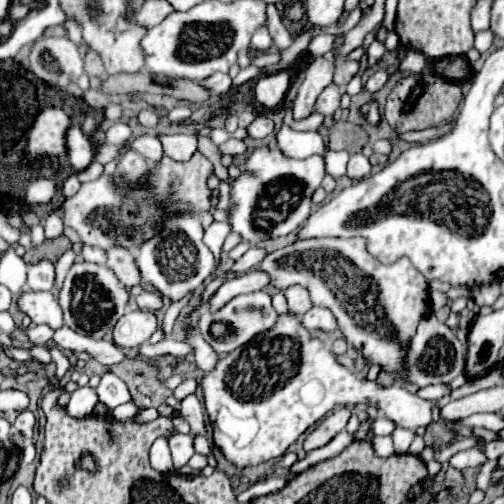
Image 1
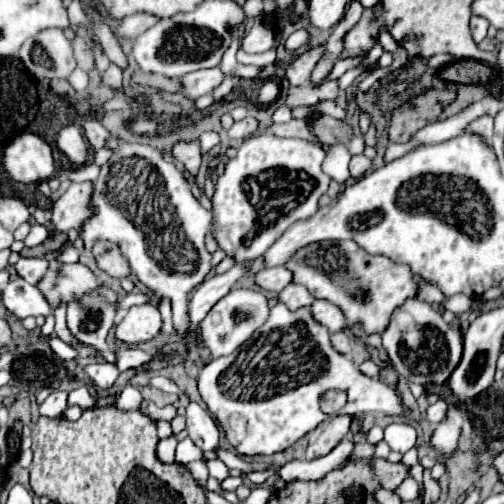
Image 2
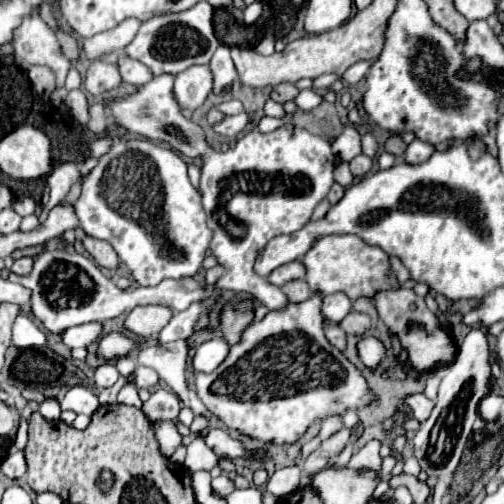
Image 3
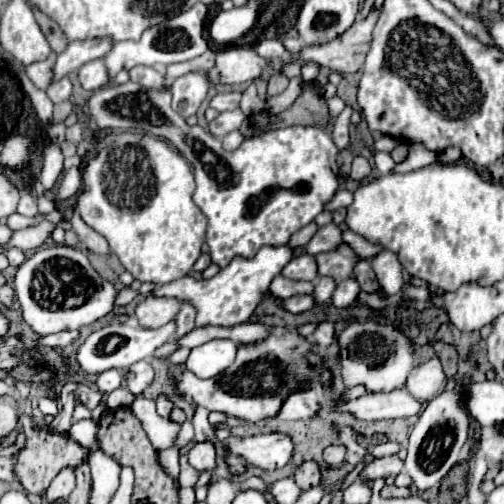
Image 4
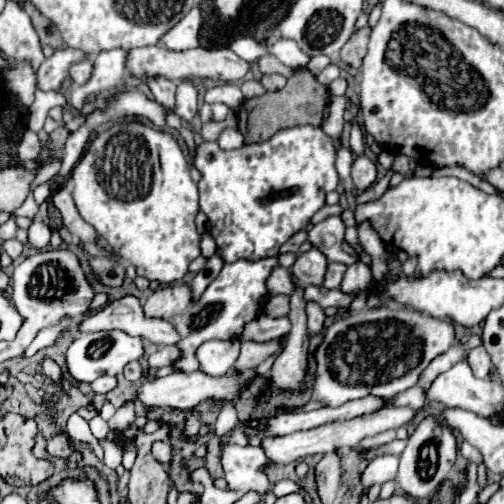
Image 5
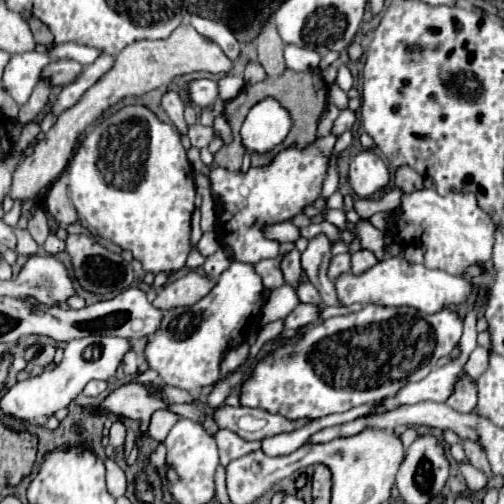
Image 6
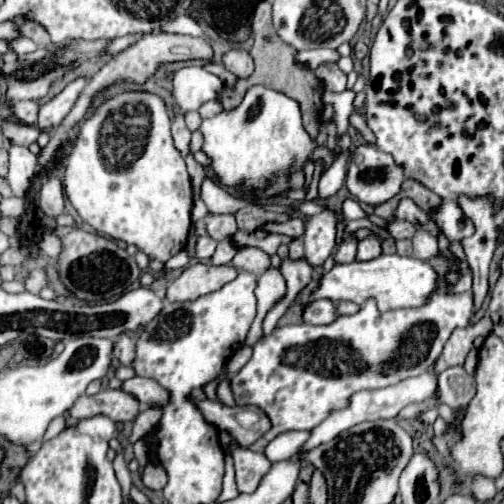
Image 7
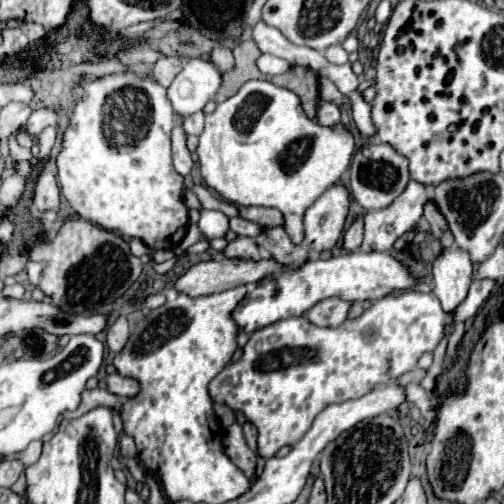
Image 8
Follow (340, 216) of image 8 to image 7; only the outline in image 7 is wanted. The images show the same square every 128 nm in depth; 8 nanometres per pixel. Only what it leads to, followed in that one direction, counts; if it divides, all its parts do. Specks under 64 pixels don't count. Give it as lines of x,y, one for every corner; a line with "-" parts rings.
326,208
320,214
304,218
304,224
306,224
306,232
302,238
306,250
304,256
312,266
320,266
336,248
338,214

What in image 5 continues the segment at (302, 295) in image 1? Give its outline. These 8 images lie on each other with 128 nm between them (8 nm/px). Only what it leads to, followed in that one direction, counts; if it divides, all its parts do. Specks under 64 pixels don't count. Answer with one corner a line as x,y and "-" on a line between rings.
274,266
274,270
270,272
270,276
266,280
266,286
268,286
270,294
292,294
290,270
286,270
282,266

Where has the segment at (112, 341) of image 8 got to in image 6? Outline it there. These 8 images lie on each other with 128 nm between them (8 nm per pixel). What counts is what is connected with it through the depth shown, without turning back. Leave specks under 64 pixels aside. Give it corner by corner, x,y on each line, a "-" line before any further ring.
128,350
124,360
122,360
122,368
124,368
124,374
128,376
134,376
138,372
138,356
134,350

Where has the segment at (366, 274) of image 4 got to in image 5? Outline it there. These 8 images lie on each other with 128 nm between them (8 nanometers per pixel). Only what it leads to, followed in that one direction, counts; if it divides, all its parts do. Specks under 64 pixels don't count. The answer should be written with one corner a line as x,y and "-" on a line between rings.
328,216
326,220
322,220
320,224
312,226
308,230
308,240
312,242
312,246
316,246
320,252
324,252
324,256
330,262
342,262
346,266
350,266
352,262
358,260
358,254
354,248
350,248
344,240
344,224
340,216

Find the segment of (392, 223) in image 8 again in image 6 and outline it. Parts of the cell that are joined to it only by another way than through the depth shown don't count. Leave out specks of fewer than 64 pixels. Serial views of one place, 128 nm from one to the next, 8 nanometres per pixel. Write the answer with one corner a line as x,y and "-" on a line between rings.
358,250
352,254
352,272
360,274
360,272
372,268
372,264
376,264
376,262
378,262
378,258
372,250

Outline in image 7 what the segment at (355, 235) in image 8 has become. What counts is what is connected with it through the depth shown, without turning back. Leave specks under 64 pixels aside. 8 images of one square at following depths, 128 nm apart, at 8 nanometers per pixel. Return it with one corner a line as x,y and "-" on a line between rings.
346,236
344,242
338,246
338,250
336,250
336,254
334,254
336,262
340,262
340,264
352,262
352,260
356,258
356,248
358,248
356,236

